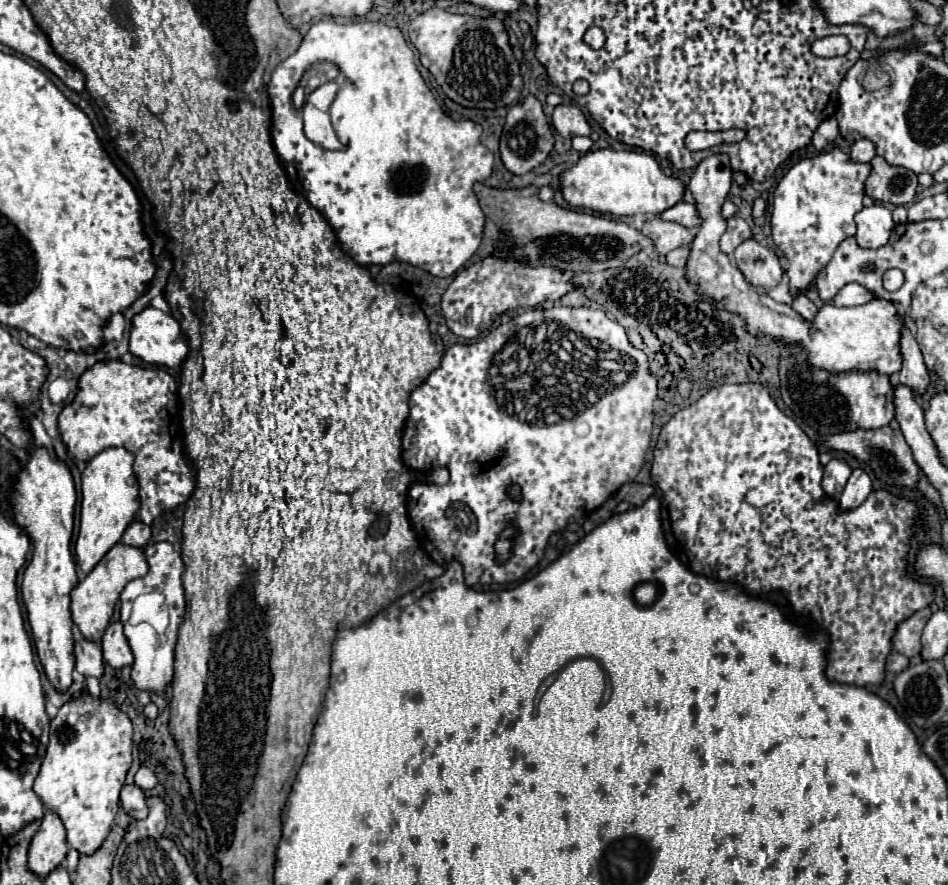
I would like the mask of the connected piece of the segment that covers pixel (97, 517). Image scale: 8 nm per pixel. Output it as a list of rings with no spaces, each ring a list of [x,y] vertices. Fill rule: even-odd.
[[[106,448],[100,454],[96,454],[82,472],[82,512],[80,512],[80,534],[76,540],[76,558],[84,574],[90,574],[94,570],[94,566],[108,554],[112,546],[120,542],[124,530],[138,516],[140,494],[138,494],[138,480],[132,470],[132,462],[134,456],[126,448]]]

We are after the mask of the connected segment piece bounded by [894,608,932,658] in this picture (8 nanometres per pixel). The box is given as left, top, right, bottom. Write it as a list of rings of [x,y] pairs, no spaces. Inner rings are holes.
[[[930,608],[918,610],[914,616],[910,616],[906,622],[902,622],[894,634],[894,650],[900,654],[906,654],[908,658],[916,658],[922,652],[922,630],[932,616]]]

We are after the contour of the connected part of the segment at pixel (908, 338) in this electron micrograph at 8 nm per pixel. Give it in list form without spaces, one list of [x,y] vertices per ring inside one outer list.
[[[910,328],[902,332],[902,356],[904,356],[904,366],[900,370],[900,384],[908,386],[916,394],[926,394],[930,386],[930,372],[924,364],[922,352],[918,348],[918,342]]]

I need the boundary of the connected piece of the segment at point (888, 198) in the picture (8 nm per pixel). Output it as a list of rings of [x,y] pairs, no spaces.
[[[882,156],[872,158],[872,172],[866,180],[866,194],[876,202],[906,206],[918,190],[918,174],[902,166],[888,164]]]

